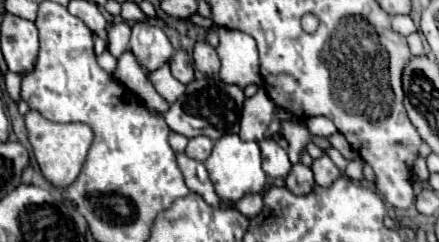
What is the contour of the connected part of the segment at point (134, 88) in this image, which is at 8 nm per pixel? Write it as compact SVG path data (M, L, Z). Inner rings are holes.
M124 52L118 60L118 68L112 74L116 78L116 82L120 82L124 88L128 88L130 92L134 92L148 108L154 108L158 112L166 112L170 108L170 104L156 92L156 88L152 86L152 82L148 80L146 72L142 70L142 66L136 62L132 52Z

